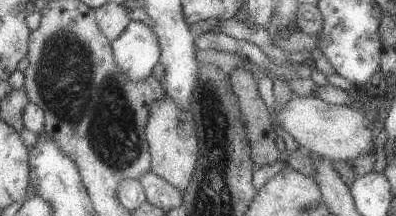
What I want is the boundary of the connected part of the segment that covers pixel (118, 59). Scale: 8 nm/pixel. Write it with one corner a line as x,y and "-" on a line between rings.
130,20
110,46
116,67
132,81
142,81
151,75
160,58
160,44
154,29
140,21

